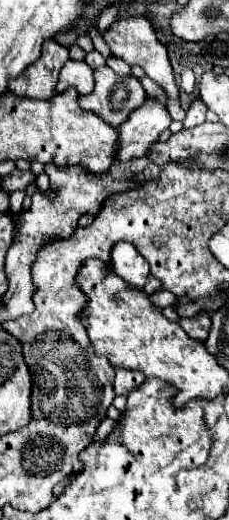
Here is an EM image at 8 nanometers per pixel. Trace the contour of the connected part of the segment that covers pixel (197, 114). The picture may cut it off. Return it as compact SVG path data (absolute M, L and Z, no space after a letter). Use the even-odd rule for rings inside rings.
M195 98L195 100L191 102L191 106L189 106L189 110L187 110L185 120L183 120L185 128L193 128L193 126L203 124L203 122L205 122L205 112L207 112L205 102L199 100L199 98Z

